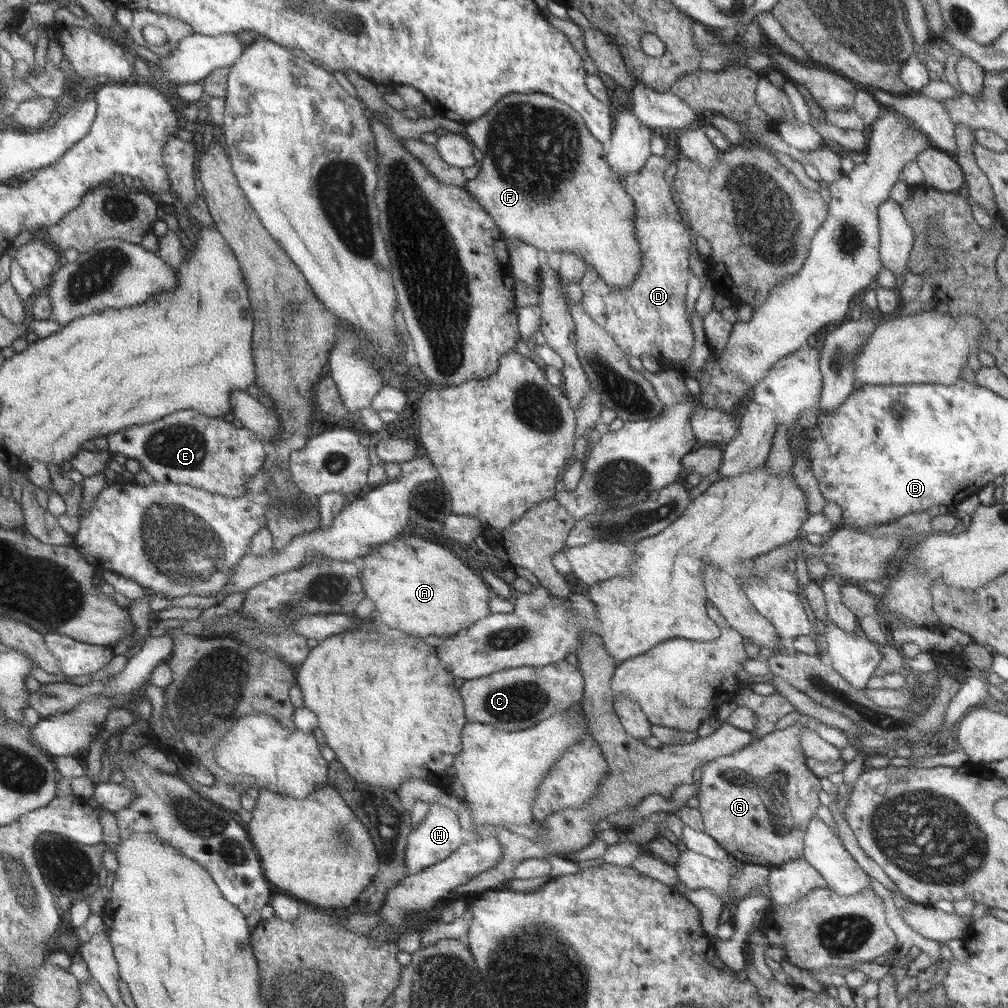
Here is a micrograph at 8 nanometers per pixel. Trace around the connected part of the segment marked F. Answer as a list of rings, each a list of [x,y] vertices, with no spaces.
[[[543,92],[529,93],[513,93],[504,96],[498,100],[498,103],[482,115],[482,118],[465,123],[466,134],[470,141],[483,152],[482,164],[479,165],[480,173],[475,178],[467,179],[464,188],[476,197],[478,203],[482,204],[482,208],[489,212],[498,227],[501,228],[502,236],[518,237],[522,242],[537,248],[543,255],[549,252],[566,252],[580,255],[588,266],[594,267],[594,271],[598,271],[606,285],[611,288],[620,289],[636,279],[638,271],[642,269],[641,245],[638,244],[638,238],[634,236],[634,217],[636,217],[636,206],[634,200],[629,195],[628,190],[622,188],[622,182],[618,180],[618,176],[612,172],[609,162],[604,160],[604,146],[602,142],[598,142],[597,137],[590,132],[589,127],[584,123],[581,113],[576,112],[570,105],[564,104],[562,101],[556,100],[553,96]]]

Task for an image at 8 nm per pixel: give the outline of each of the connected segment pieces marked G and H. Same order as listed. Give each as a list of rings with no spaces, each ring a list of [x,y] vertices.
[[[795,723],[792,726],[788,726],[783,730],[773,730],[770,734],[760,737],[760,739],[752,739],[748,745],[732,751],[730,754],[717,756],[704,765],[702,772],[698,774],[699,782],[699,794],[698,799],[700,800],[700,813],[704,818],[704,828],[711,838],[714,838],[721,848],[726,850],[729,856],[740,860],[740,862],[748,864],[761,864],[771,868],[777,868],[781,864],[788,863],[796,860],[797,858],[803,857],[805,853],[805,833],[808,831],[810,818],[816,817],[816,808],[818,808],[818,792],[822,790],[820,788],[820,778],[812,772],[806,762],[807,756],[804,756],[805,749],[802,748],[801,737],[798,736],[800,729],[806,729],[806,724]]]
[[[429,804],[425,820],[420,822],[407,837],[404,860],[406,863],[406,876],[432,867],[437,862],[453,855],[462,844],[462,828],[458,822],[456,812],[446,805]]]

